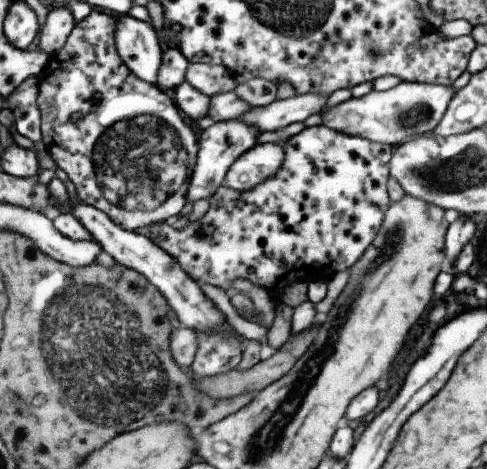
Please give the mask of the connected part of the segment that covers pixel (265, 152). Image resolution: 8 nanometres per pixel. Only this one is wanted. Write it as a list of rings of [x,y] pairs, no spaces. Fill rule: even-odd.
[[[260,144],[232,165],[225,184],[240,192],[254,190],[282,170],[286,157],[285,144]]]

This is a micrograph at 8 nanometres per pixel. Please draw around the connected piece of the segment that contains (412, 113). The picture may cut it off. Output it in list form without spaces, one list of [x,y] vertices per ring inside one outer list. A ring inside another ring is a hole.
[[[402,81],[386,91],[377,91],[373,88],[368,94],[360,98],[351,97],[336,106],[324,108],[324,112],[320,113],[322,125],[331,127],[332,130],[340,131],[342,134],[359,136],[370,140],[370,142],[388,144],[388,146],[395,148],[412,140],[412,138],[416,138],[416,136],[430,135],[438,126],[440,120],[442,120],[450,100],[454,98],[455,92],[456,90],[452,88],[452,85],[442,86],[408,81]]]

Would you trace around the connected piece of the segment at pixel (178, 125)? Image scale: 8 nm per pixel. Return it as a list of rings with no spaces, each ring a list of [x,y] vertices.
[[[95,8],[94,14],[88,20],[79,22],[76,30],[70,36],[66,48],[51,54],[48,68],[44,70],[44,74],[41,76],[39,105],[43,112],[42,135],[44,142],[54,160],[59,164],[59,167],[69,174],[69,177],[77,188],[79,198],[83,202],[94,205],[96,208],[106,212],[122,228],[135,232],[135,230],[140,230],[144,226],[165,223],[168,218],[179,216],[180,212],[186,208],[186,204],[188,204],[188,192],[190,192],[190,182],[192,182],[191,173],[198,166],[198,157],[200,150],[202,150],[202,146],[200,146],[201,133],[179,108],[173,93],[164,90],[160,85],[156,86],[156,84],[146,82],[128,66],[127,62],[124,62],[116,38],[119,33],[119,26],[120,19],[117,14],[101,10],[100,8]]]

